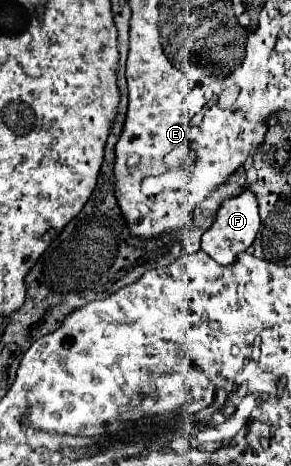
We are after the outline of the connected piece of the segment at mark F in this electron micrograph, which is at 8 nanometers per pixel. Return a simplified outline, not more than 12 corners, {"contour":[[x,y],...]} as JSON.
{"contour":[[242,191],[220,203],[202,251],[230,265],[260,229],[258,199]]}

